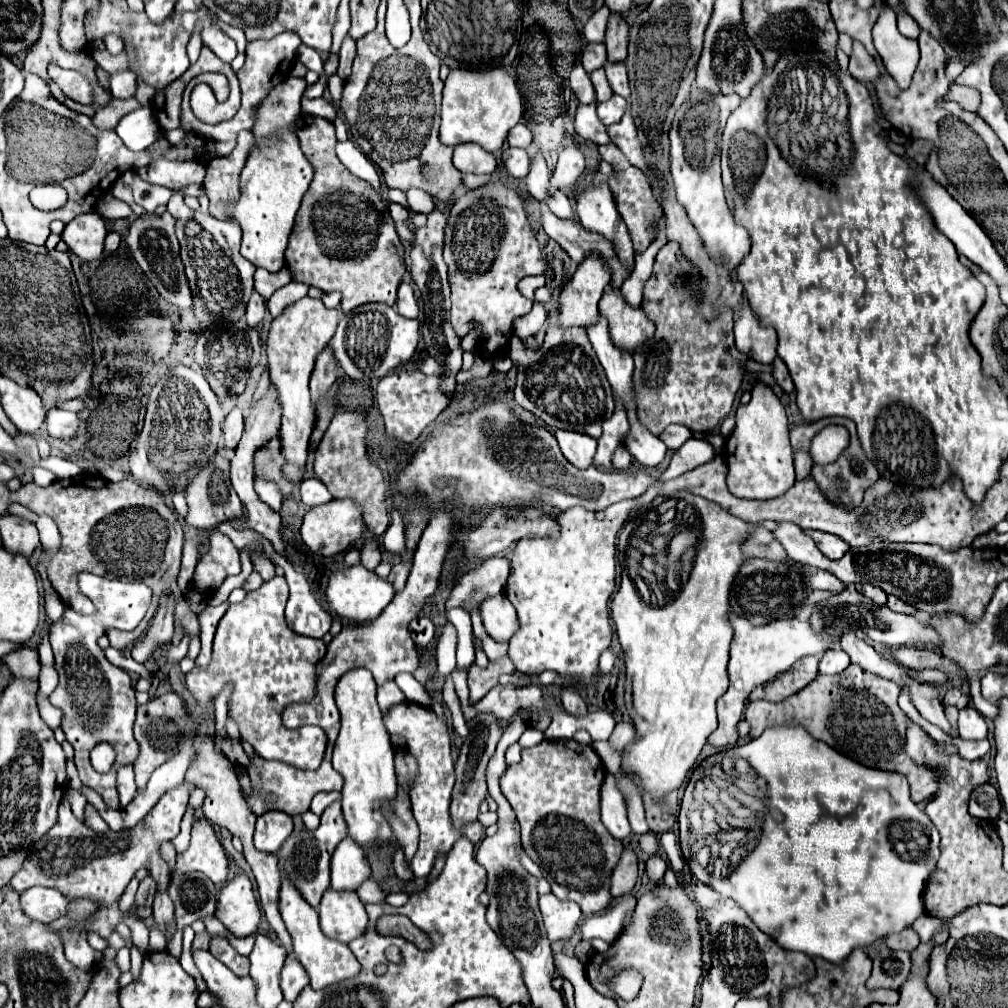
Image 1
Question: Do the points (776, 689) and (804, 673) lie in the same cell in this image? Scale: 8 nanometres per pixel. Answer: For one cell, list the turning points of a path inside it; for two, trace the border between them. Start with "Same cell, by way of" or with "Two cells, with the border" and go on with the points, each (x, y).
Same cell, by way of (798, 683)

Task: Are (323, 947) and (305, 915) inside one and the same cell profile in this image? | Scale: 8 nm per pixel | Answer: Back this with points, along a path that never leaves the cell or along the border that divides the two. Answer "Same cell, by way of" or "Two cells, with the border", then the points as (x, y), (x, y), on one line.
Same cell, by way of (314, 932)

